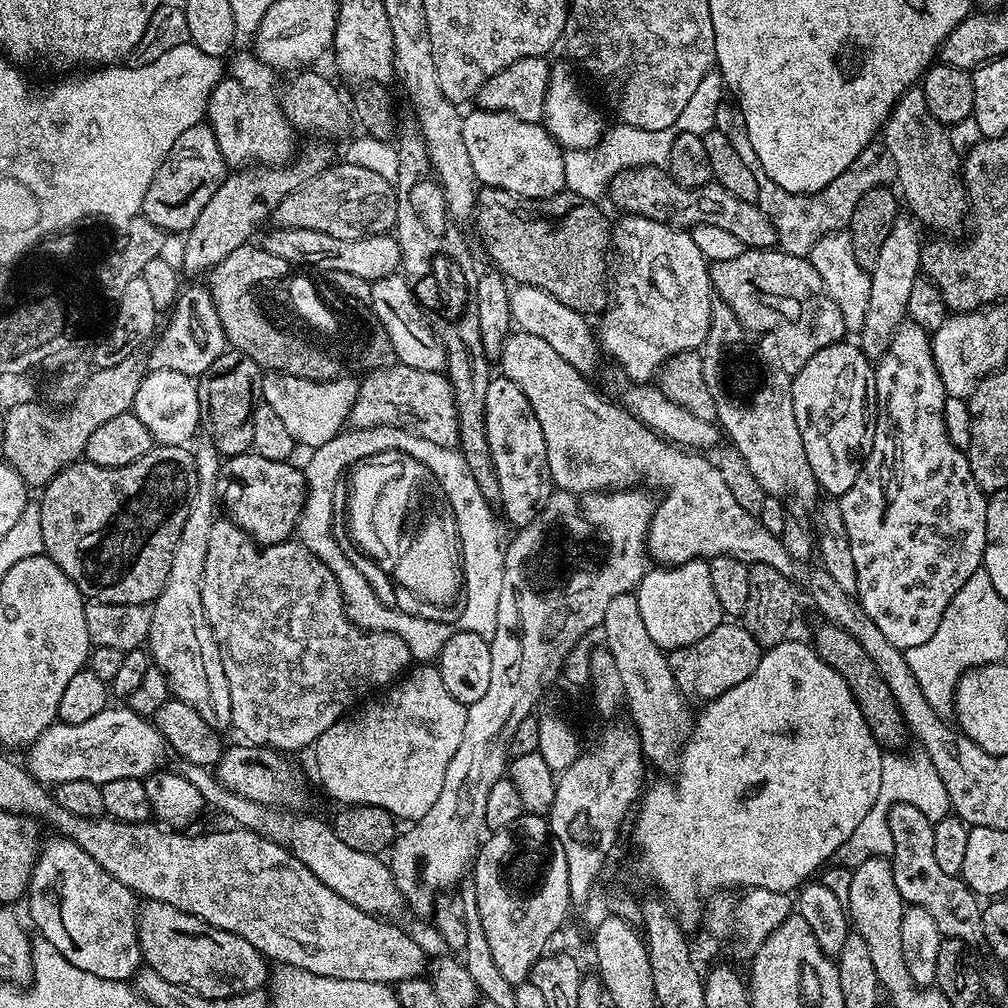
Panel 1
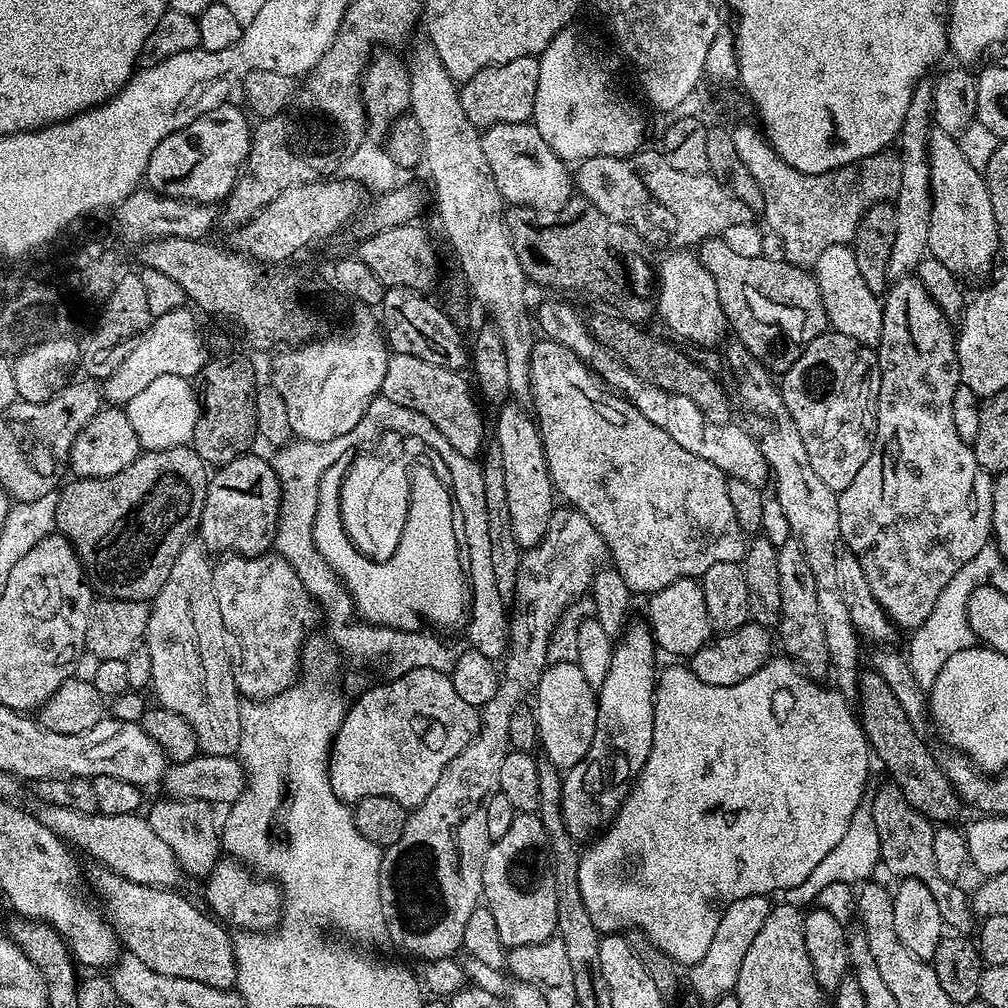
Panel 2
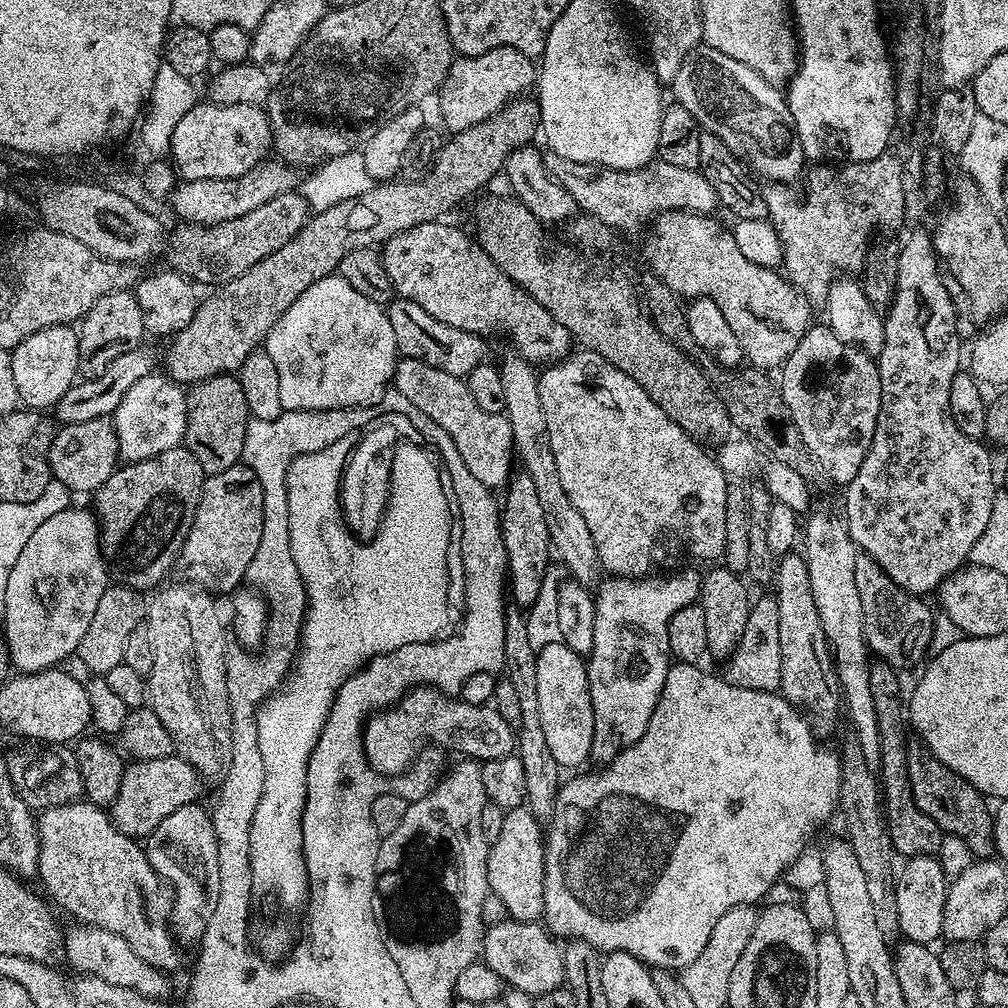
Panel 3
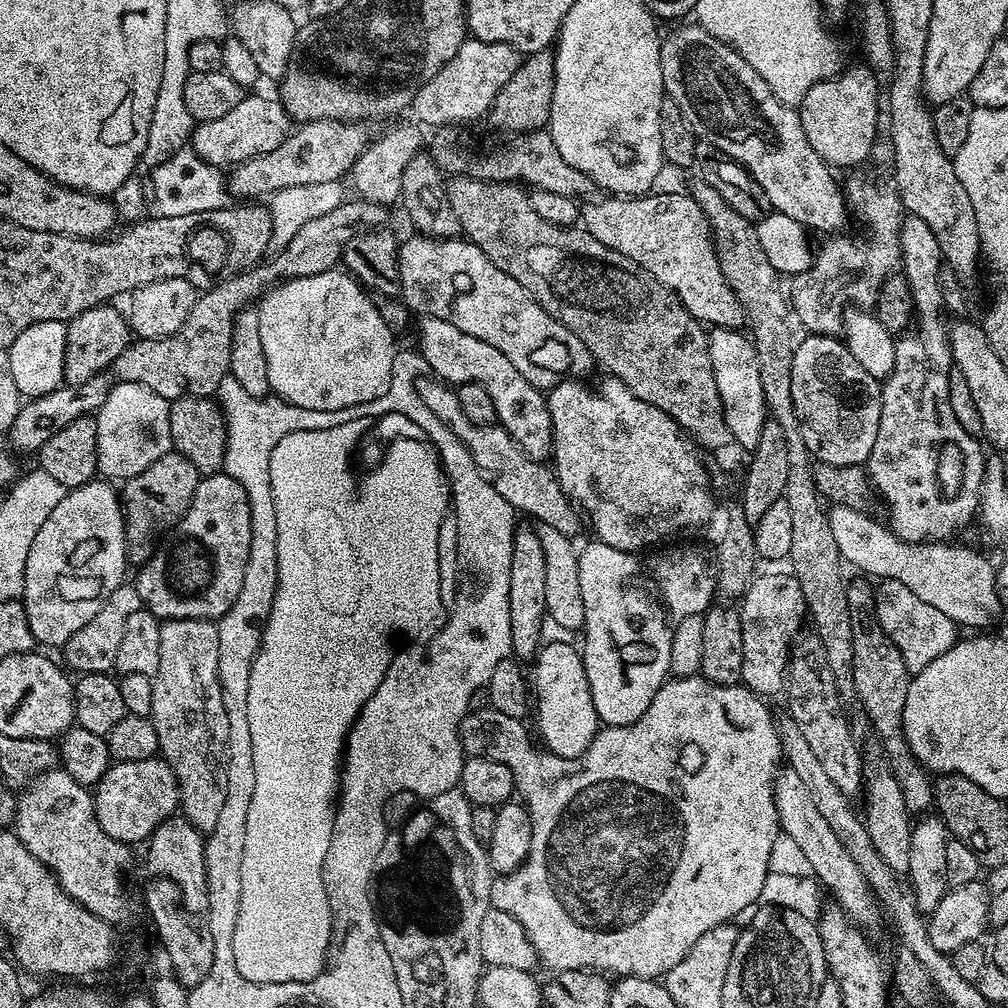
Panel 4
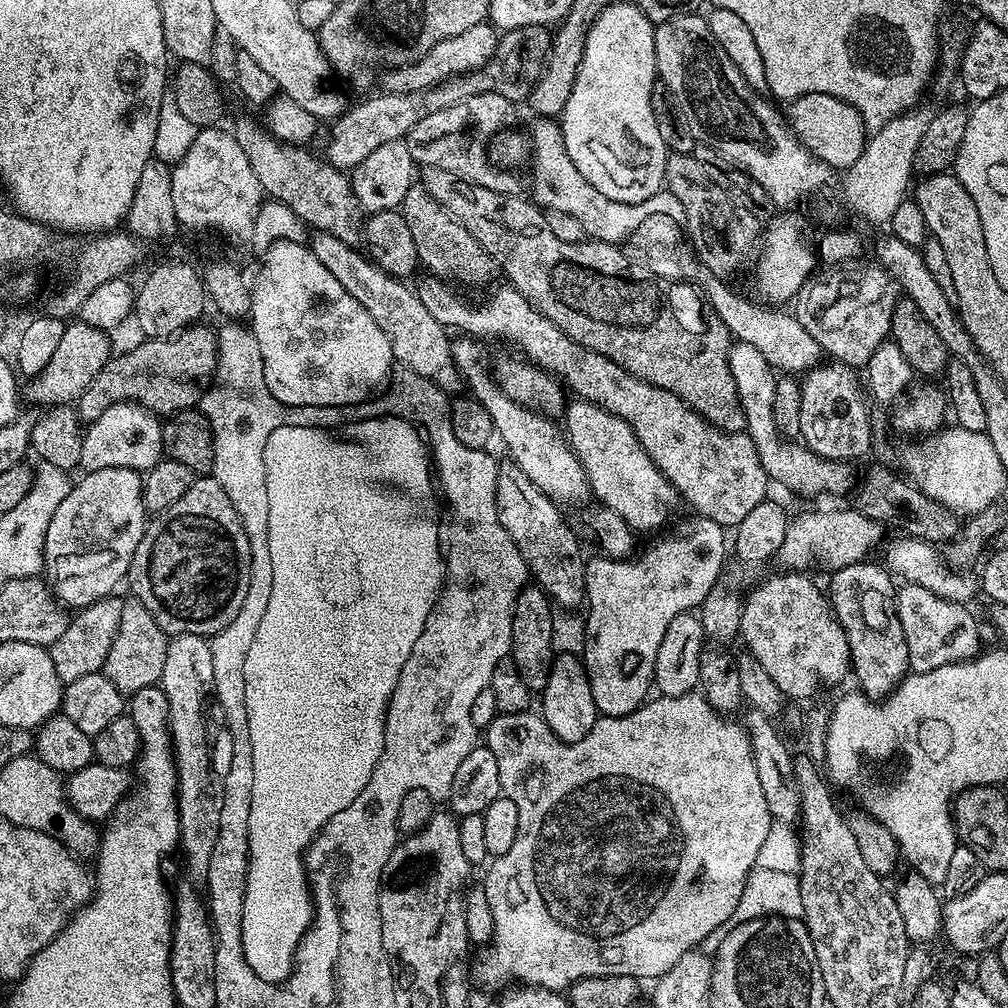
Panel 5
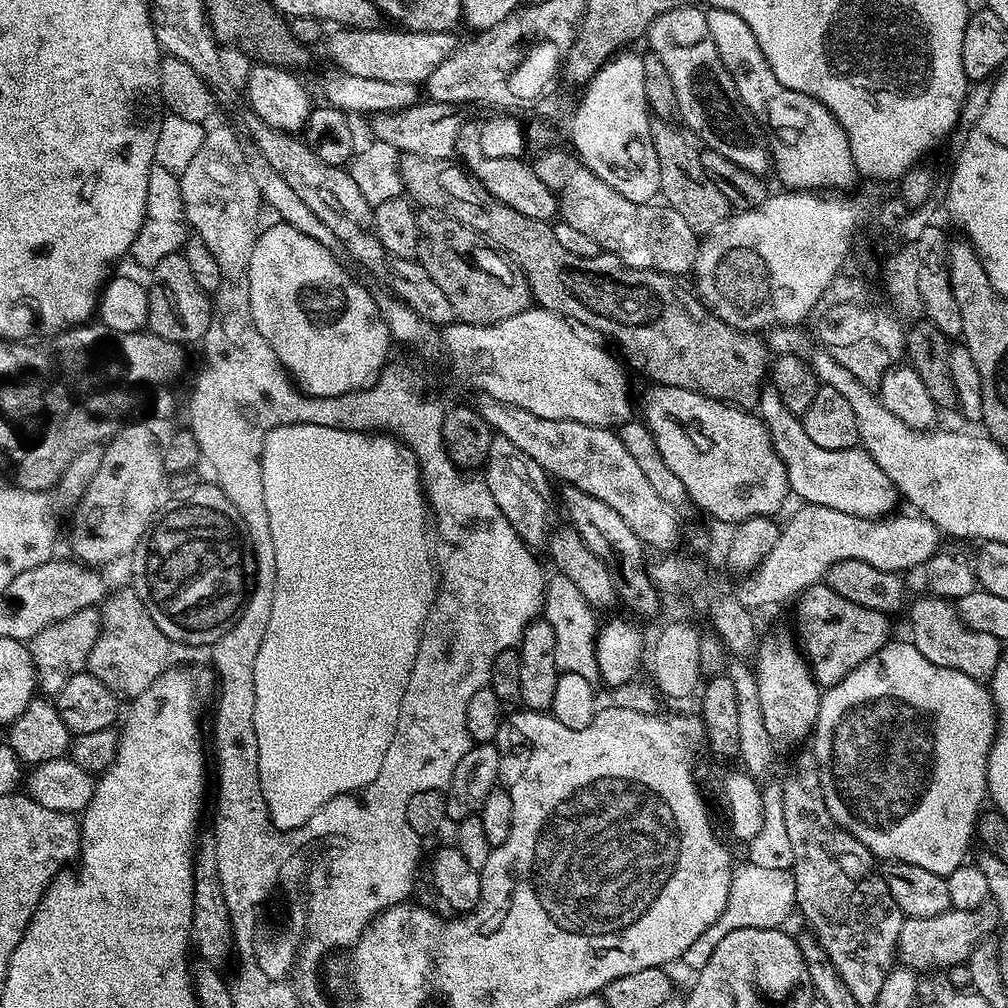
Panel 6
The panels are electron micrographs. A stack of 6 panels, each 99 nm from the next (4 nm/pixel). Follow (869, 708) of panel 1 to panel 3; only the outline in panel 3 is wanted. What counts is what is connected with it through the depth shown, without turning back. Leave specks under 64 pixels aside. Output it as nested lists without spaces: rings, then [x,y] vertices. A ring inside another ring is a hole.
[[[912,742],[908,745],[908,769],[910,770],[910,790],[914,794],[914,802],[918,802],[918,810],[934,818],[941,833],[962,838],[962,842],[970,846],[973,857],[991,857],[994,852],[992,838],[994,812],[991,807],[988,809],[989,801],[984,793],[979,792],[970,782],[966,782],[966,778],[950,770],[950,766],[926,758],[926,749],[920,742]]]

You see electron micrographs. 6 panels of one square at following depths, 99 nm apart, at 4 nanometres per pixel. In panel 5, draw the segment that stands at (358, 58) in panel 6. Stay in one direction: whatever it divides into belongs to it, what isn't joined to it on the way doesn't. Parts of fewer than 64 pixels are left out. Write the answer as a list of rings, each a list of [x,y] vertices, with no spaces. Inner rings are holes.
[[[491,23],[470,26],[470,30],[454,38],[448,38],[446,42],[438,42],[434,50],[427,52],[424,59],[417,60],[415,64],[405,64],[388,70],[384,76],[383,87],[389,92],[420,92],[424,88],[433,88],[452,76],[466,76],[470,72],[479,72],[492,61],[492,55],[499,44],[500,36]]]

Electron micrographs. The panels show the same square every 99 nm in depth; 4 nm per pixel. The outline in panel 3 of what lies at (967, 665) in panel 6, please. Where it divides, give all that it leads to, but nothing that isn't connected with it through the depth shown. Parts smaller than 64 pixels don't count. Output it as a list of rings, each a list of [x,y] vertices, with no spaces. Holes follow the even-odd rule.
[[[860,554],[854,566],[855,582],[858,586],[864,615],[864,636],[873,653],[881,661],[897,670],[912,668],[929,655],[932,646],[934,612],[924,605],[921,597],[912,595],[898,587],[870,557]],[[925,655],[925,656],[924,656]],[[924,656],[924,657],[923,657]],[[921,659],[921,660],[920,660]],[[920,660],[920,661],[919,661]]]

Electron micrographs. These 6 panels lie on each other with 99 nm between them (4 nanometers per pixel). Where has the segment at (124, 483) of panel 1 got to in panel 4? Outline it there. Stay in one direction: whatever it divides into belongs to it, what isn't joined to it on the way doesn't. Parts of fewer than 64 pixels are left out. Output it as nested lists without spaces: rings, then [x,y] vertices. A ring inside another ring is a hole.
[[[178,451],[167,452],[154,466],[146,466],[146,470],[129,475],[122,487],[122,507],[124,510],[124,533],[128,539],[128,563],[142,566],[157,551],[155,540],[163,532],[171,533],[176,523],[183,518],[190,502],[194,498],[194,490],[198,490],[202,477],[199,470]]]

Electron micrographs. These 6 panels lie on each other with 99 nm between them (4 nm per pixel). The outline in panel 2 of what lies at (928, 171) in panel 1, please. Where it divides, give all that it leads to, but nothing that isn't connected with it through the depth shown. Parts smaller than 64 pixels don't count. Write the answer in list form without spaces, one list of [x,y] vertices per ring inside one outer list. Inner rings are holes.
[[[933,130],[928,134],[928,170],[932,191],[928,226],[928,252],[931,259],[942,262],[942,266],[949,268],[961,281],[980,280],[991,270],[992,263],[1000,252],[998,226],[994,222],[994,206],[990,206],[990,194],[981,169],[975,168],[967,161],[957,137]]]

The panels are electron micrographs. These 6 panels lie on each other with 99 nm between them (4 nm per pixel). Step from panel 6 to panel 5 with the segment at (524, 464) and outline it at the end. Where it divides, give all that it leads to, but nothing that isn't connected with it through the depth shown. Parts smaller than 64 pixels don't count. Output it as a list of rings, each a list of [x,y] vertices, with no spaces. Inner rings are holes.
[[[504,462],[498,467],[496,509],[506,534],[510,534],[514,546],[518,546],[522,558],[527,562],[531,579],[548,593],[548,599],[552,601],[553,605],[564,610],[579,609],[579,604],[581,607],[586,600],[584,594],[586,555],[584,556],[583,550],[580,549],[579,538],[572,533],[571,526],[564,521],[564,516],[560,513],[563,511],[558,507],[556,501],[546,494],[542,494],[542,490],[538,490],[538,486],[534,486],[534,482],[530,482],[530,478],[526,478],[526,474],[522,474],[522,470],[517,464]]]

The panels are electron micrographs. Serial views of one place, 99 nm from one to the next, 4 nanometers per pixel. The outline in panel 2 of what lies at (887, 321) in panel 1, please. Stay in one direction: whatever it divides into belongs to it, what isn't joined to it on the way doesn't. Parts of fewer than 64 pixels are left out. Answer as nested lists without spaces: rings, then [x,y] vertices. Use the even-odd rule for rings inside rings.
[[[925,78],[916,84],[906,110],[906,118],[900,127],[898,155],[902,166],[902,186],[894,201],[894,242],[888,251],[888,276],[899,278],[909,275],[925,259],[928,252],[928,226],[932,191],[928,170],[928,134],[933,131],[932,107],[934,106],[933,81]]]

